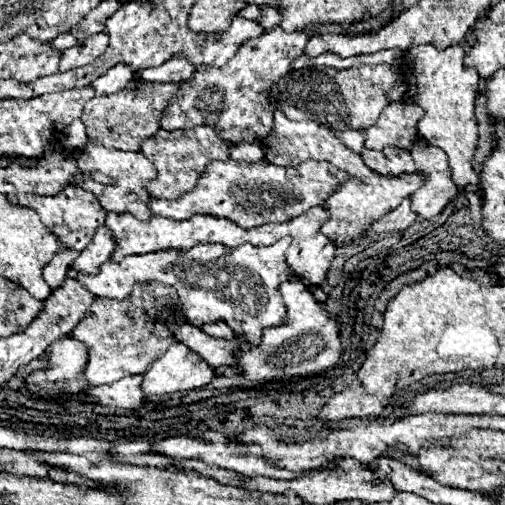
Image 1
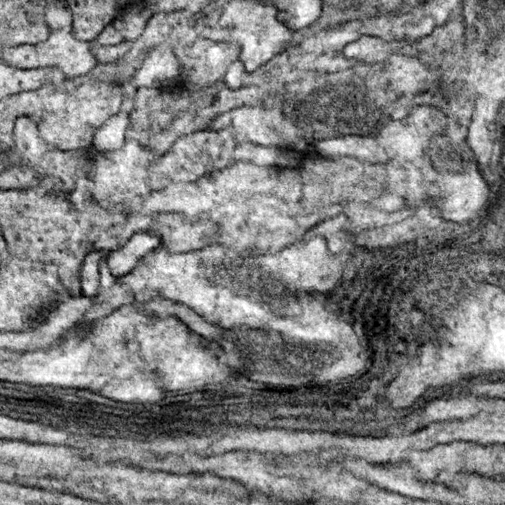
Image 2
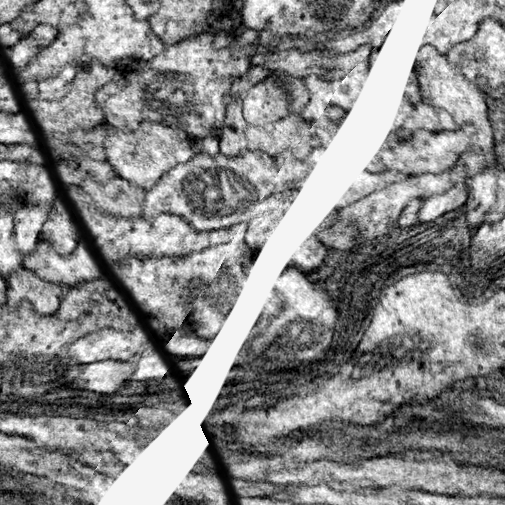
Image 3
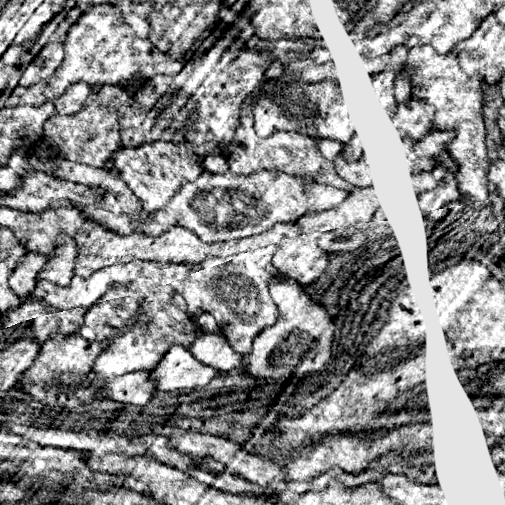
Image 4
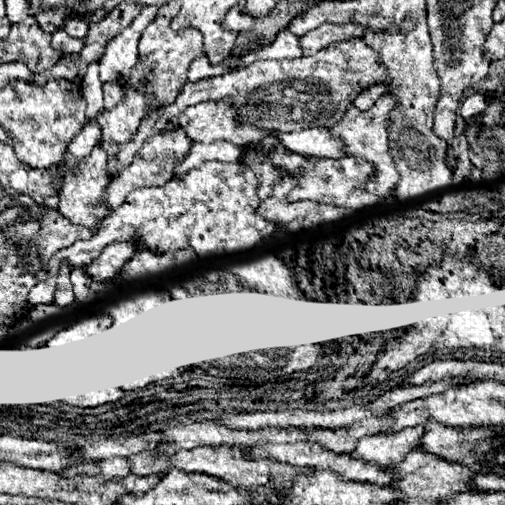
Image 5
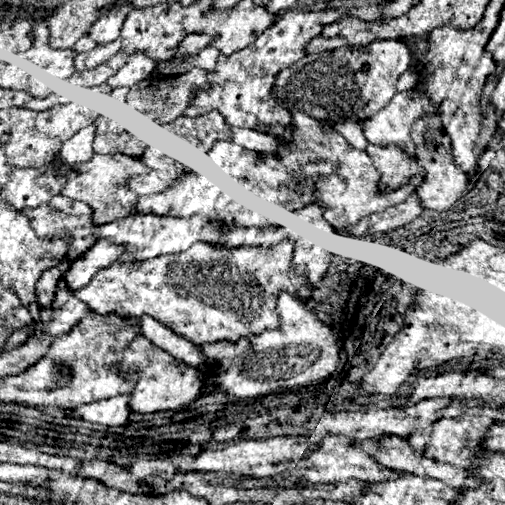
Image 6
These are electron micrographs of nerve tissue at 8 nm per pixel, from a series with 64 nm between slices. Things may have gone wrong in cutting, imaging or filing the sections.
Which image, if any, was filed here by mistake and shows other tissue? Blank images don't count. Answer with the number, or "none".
none

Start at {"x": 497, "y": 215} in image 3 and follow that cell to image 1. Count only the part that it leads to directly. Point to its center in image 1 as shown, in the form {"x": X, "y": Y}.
{"x": 438, "y": 81}

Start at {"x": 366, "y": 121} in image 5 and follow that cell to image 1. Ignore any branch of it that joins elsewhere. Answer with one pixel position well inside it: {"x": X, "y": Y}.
{"x": 397, "y": 128}

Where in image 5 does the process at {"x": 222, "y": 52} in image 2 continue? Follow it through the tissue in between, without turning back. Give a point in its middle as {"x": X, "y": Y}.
{"x": 164, "y": 56}

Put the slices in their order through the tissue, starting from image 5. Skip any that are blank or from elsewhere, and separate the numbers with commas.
5, 2, 6, 1, 4, 3

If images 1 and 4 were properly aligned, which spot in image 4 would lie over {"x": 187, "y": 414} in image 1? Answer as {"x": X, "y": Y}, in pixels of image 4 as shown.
{"x": 183, "y": 410}

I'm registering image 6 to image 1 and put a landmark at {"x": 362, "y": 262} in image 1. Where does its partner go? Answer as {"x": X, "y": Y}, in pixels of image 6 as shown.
{"x": 364, "y": 273}

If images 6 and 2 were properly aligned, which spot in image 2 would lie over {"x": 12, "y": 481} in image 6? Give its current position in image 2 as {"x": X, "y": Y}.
{"x": 42, "y": 461}

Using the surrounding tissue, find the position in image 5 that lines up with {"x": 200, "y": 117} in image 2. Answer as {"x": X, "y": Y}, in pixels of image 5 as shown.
{"x": 165, "y": 115}

